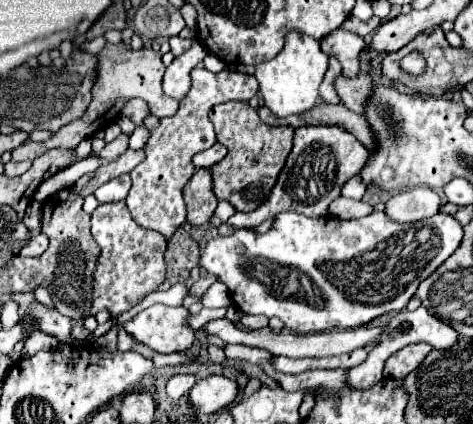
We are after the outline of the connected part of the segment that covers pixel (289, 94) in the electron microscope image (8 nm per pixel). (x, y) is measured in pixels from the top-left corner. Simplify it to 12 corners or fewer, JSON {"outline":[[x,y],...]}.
{"outline":[[310,35],[284,49],[254,77],[276,117],[318,105],[328,55]]}

